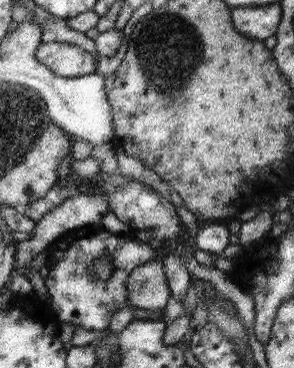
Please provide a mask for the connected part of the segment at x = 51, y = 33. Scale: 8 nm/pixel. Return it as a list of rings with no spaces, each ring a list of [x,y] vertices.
[[[54,16],[44,20],[41,25],[42,44],[44,44],[44,42],[72,44],[87,51],[98,60],[99,55],[97,54],[94,40],[90,40],[90,38],[87,38],[86,34],[82,32],[71,29],[66,22],[68,22],[68,20]]]

